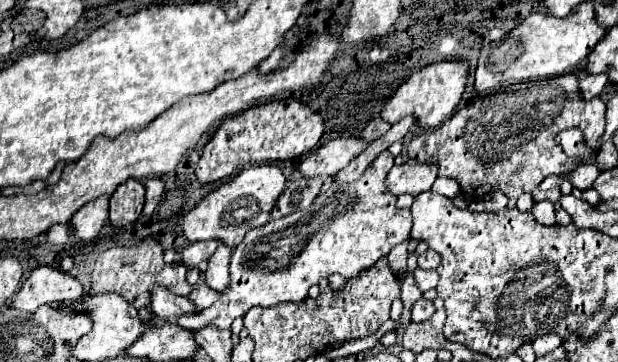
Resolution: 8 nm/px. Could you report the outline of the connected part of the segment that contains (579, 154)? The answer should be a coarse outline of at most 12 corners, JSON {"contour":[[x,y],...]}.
{"contour":[[579,129],[561,131],[555,141],[581,165],[595,163],[597,153],[585,145]]}

